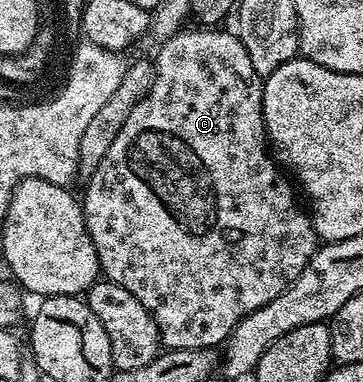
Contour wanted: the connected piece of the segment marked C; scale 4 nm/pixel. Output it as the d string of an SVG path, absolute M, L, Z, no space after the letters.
M225 28L188 29L181 29L180 33L159 43L160 51L154 57L152 83L146 96L138 100L130 116L126 116L122 132L114 136L110 152L102 156L102 164L98 164L91 178L87 179L88 191L82 194L86 228L96 249L103 277L114 284L122 284L130 296L138 296L160 330L161 343L169 350L202 350L216 348L227 342L238 322L250 316L250 312L270 304L270 300L282 296L282 292L286 292L286 288L298 280L318 249L311 217L305 211L304 214L300 211L296 203L297 191L288 187L289 179L270 153L268 133L264 127L264 83L254 64L250 64L250 56L242 40Z

